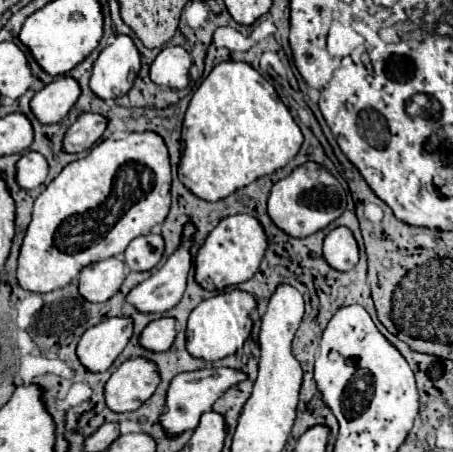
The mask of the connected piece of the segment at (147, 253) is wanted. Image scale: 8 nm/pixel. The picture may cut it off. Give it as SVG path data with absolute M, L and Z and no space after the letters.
M146 234L140 238L134 238L130 246L126 248L126 264L132 270L152 270L164 252L164 238L160 234Z

